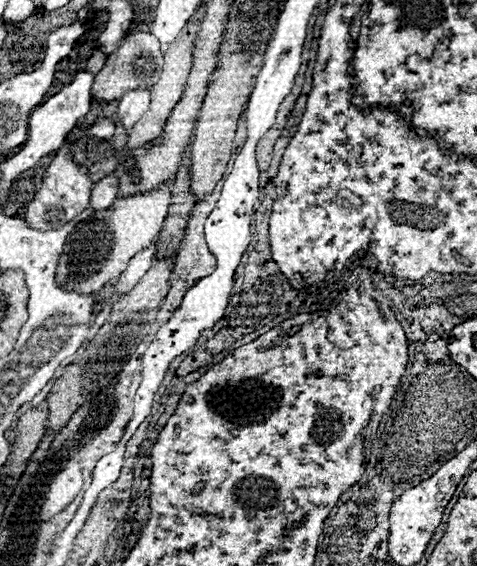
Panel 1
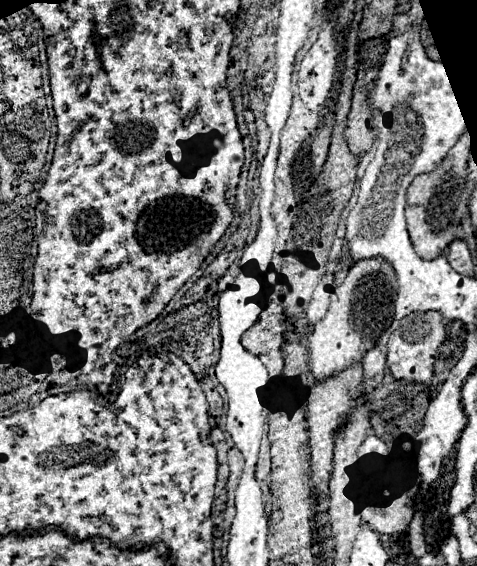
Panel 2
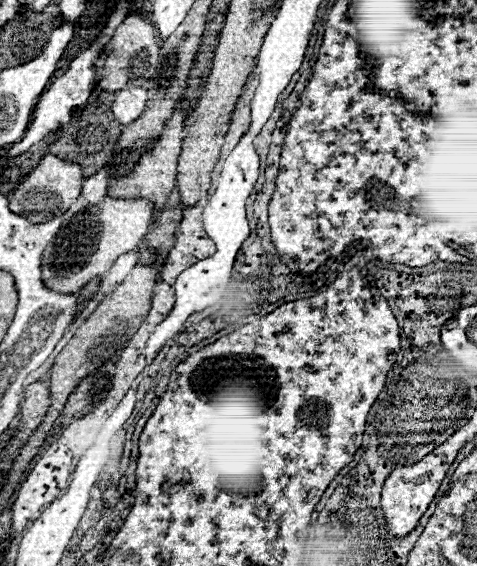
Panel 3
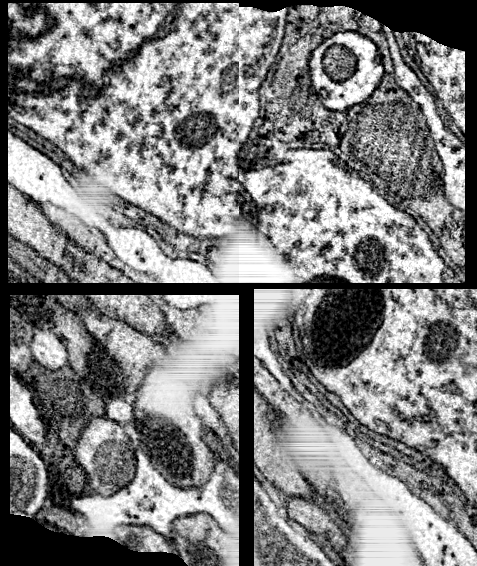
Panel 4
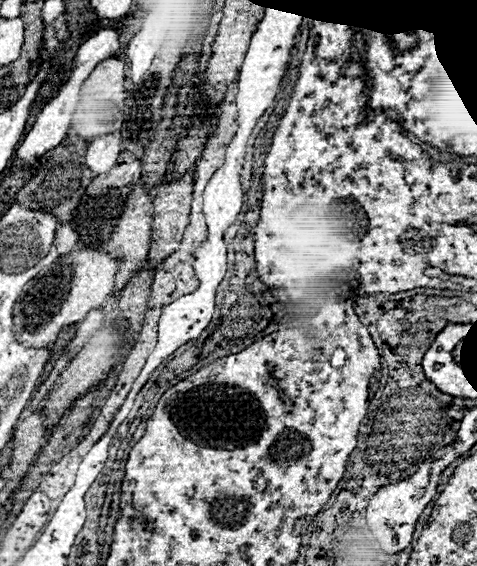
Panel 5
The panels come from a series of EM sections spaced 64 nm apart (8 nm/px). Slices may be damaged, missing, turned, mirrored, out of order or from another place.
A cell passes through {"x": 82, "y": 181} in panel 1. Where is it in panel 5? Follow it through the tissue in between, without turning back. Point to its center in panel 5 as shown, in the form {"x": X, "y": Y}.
{"x": 17, "y": 243}

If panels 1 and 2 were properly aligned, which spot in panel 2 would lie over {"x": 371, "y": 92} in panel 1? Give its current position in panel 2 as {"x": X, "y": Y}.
{"x": 153, "y": 554}

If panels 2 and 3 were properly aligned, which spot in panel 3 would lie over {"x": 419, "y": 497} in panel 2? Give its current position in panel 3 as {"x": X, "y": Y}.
{"x": 102, "y": 45}

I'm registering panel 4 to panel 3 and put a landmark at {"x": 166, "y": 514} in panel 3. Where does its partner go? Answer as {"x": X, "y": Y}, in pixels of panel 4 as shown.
{"x": 453, "y": 425}

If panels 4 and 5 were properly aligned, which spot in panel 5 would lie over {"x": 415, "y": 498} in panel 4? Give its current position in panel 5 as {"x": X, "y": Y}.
{"x": 73, "y": 541}

